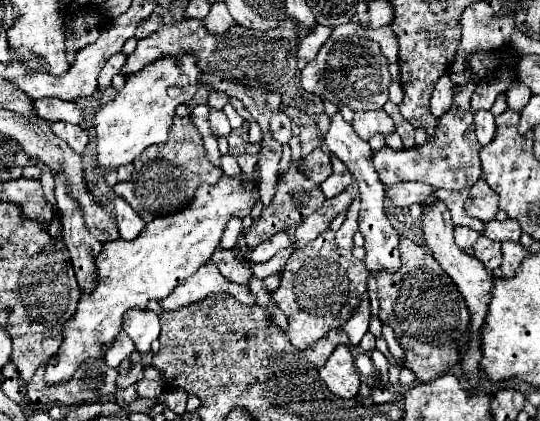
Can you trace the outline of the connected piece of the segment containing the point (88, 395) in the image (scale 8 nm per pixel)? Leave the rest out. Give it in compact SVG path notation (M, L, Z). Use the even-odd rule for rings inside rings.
M56 356L50 358L46 364L42 364L38 368L38 372L32 378L32 384L26 384L26 394L28 400L32 404L82 404L82 402L106 402L106 398L116 396L118 386L116 386L116 378L118 378L118 368L112 368L106 364L104 358L90 358L86 360L86 364L82 364L82 368L76 370L76 374L62 384L46 384L44 380L44 370L48 364L54 364Z

